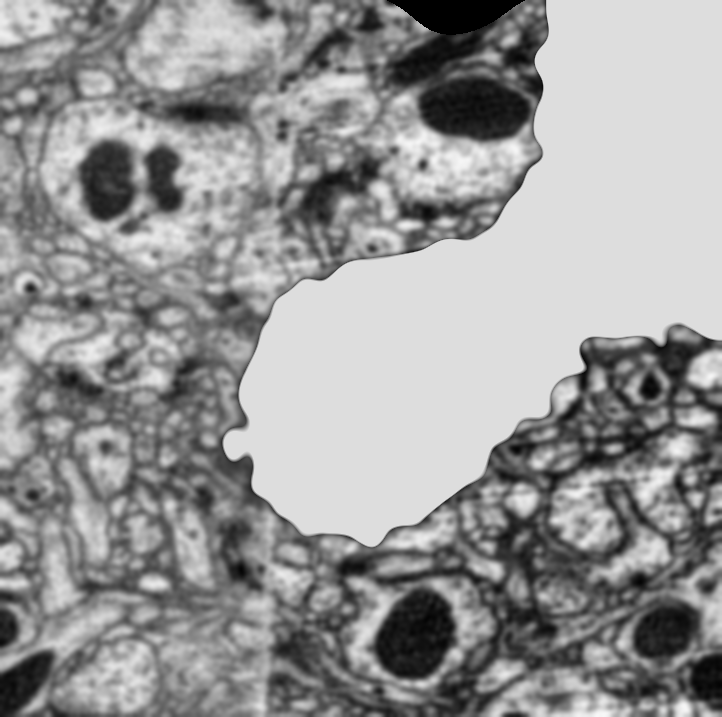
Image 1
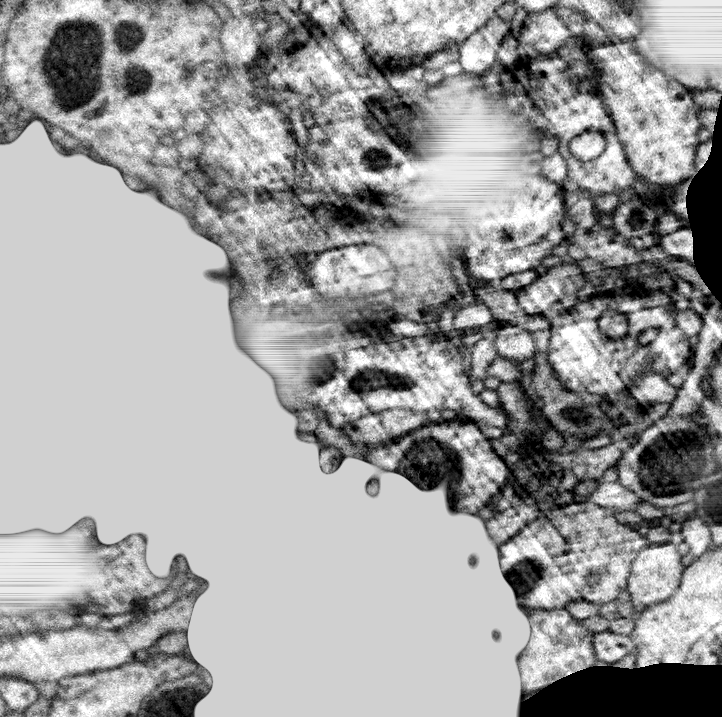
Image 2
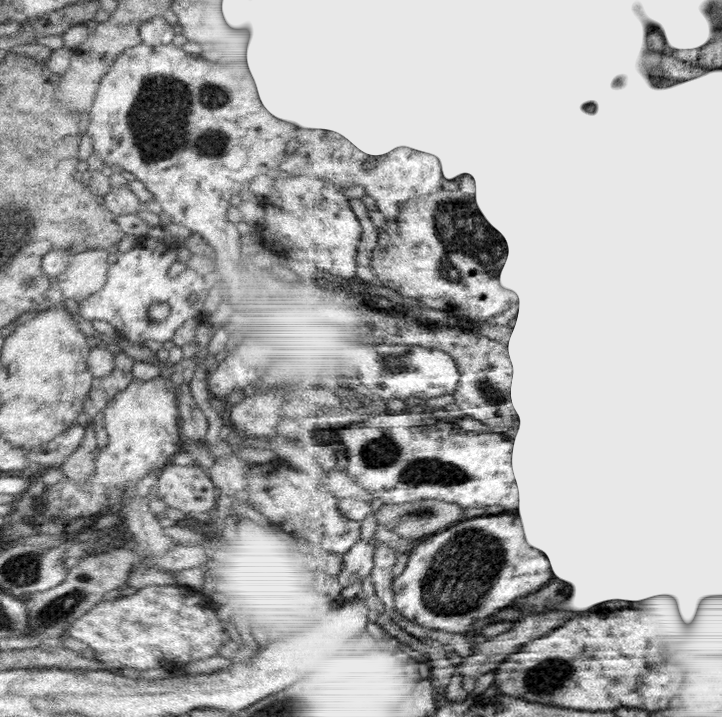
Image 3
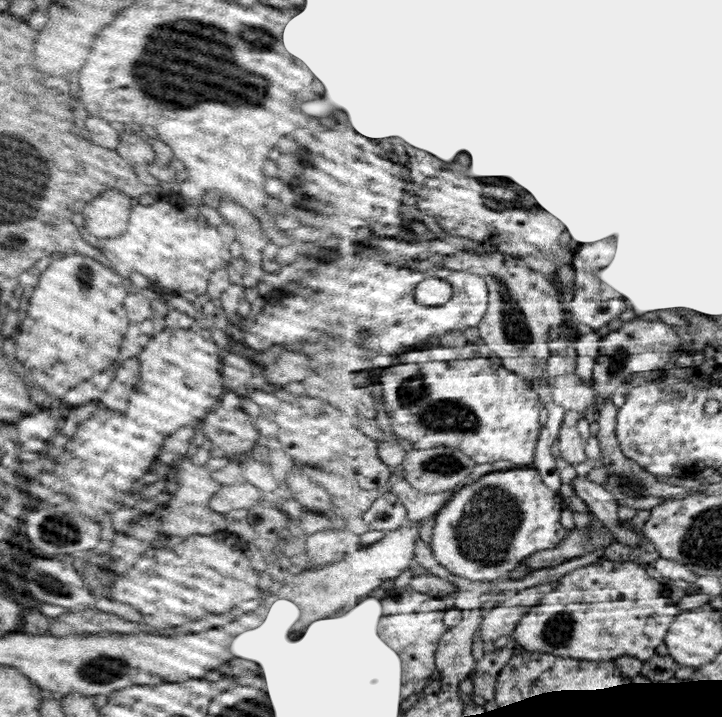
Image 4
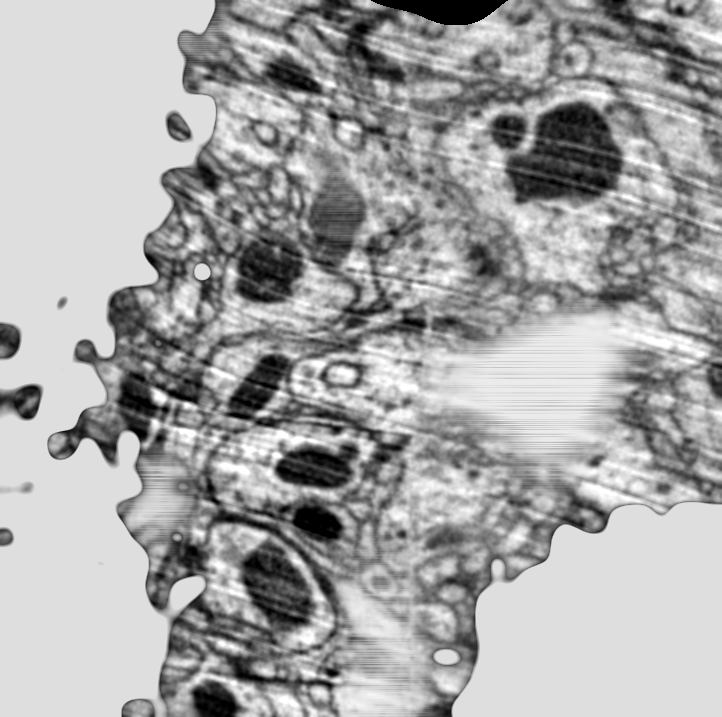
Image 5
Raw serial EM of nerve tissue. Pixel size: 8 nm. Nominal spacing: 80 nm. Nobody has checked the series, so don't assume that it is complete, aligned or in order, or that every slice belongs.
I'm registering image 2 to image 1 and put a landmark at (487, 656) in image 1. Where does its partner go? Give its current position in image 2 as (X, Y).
(499, 503)

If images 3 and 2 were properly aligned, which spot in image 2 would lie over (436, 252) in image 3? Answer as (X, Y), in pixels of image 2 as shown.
(366, 145)

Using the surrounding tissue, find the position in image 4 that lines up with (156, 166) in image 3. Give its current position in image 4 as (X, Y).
(175, 118)

